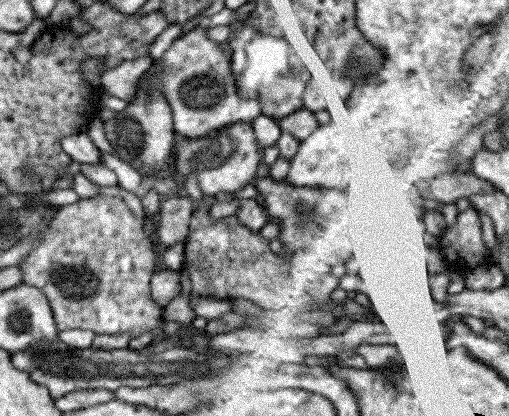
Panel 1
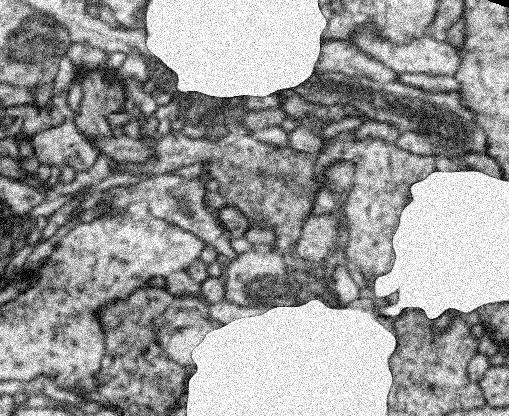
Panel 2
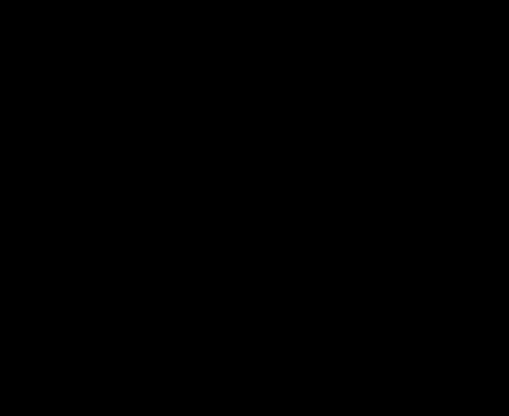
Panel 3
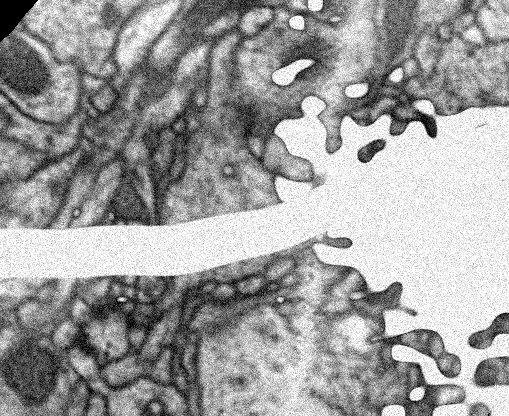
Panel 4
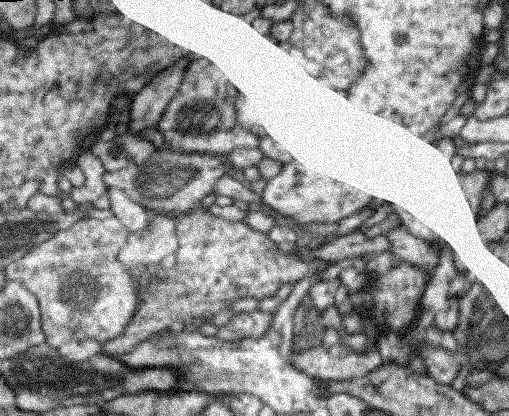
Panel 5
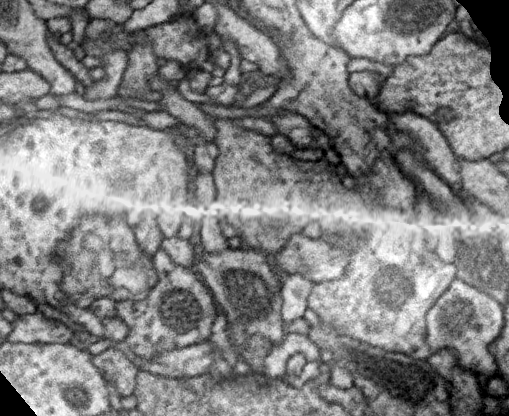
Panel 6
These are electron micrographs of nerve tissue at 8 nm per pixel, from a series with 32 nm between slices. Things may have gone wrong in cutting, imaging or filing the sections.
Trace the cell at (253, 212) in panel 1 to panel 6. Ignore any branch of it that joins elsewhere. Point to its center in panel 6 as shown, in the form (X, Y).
(205, 190)

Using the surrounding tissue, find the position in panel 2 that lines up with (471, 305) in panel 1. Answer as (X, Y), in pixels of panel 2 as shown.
(106, 35)

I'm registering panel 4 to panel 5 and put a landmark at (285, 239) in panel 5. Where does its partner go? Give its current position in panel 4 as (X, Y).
(214, 292)

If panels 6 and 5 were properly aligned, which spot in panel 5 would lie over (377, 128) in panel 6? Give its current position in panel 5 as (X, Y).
(204, 381)

